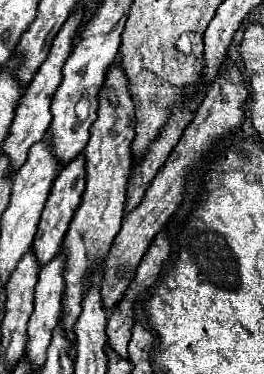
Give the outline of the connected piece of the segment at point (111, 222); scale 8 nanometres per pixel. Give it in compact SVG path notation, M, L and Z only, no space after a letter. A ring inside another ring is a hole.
M118 63L110 65L106 73L106 81L98 93L98 119L90 127L90 141L84 149L86 155L86 191L82 195L82 203L70 223L66 239L62 243L64 253L68 255L68 265L64 273L66 289L64 289L64 303L62 303L62 323L68 337L74 341L72 325L76 323L82 307L82 293L86 289L86 271L104 259L116 233L120 231L124 203L126 203L126 183L130 177L132 153L130 143L134 139L134 101L128 91L128 77Z

